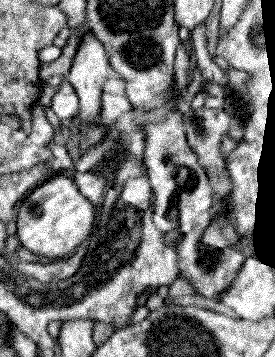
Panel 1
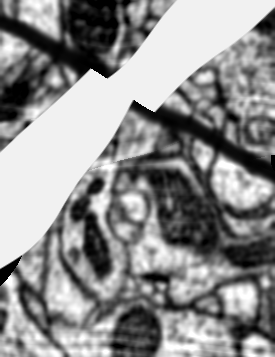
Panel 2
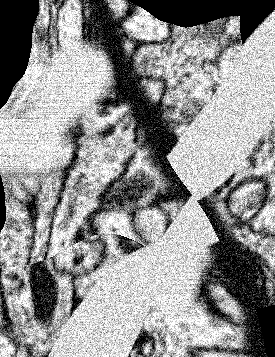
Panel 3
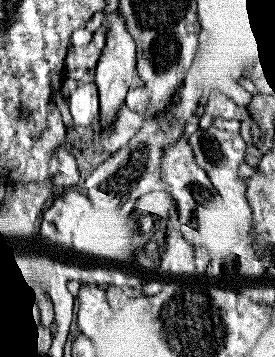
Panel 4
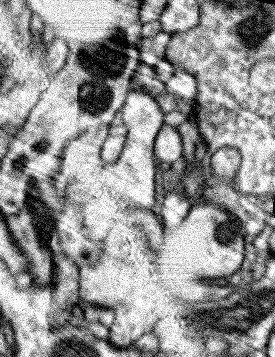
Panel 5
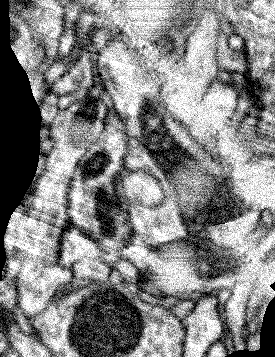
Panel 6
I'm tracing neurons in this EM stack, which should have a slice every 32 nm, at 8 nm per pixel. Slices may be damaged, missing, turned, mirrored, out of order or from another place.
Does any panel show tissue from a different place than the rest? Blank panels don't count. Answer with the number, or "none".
none

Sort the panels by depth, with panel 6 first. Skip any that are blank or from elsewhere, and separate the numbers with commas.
6, 4, 1, 2, 5, 3

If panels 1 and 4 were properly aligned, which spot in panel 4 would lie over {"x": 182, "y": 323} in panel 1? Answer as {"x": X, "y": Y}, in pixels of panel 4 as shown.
{"x": 196, "y": 302}

